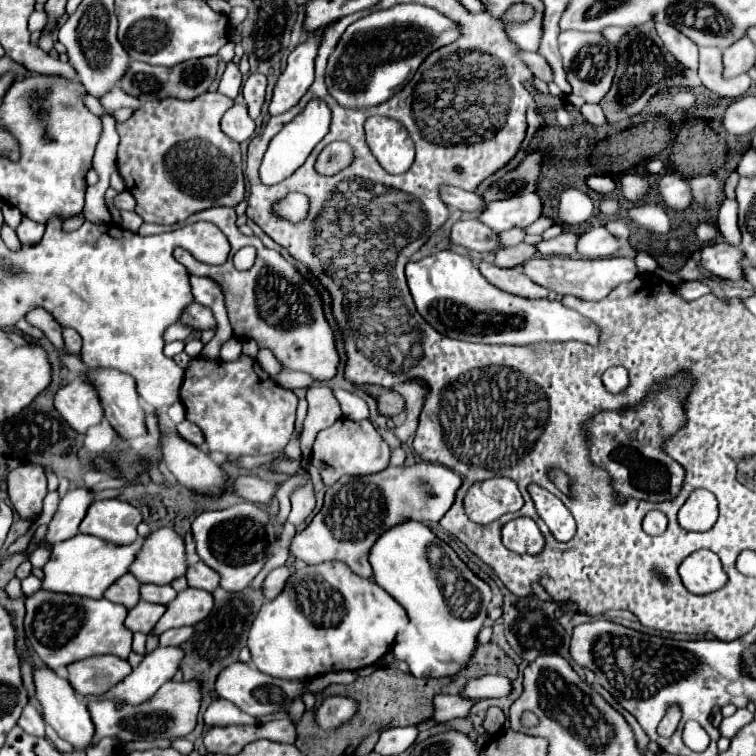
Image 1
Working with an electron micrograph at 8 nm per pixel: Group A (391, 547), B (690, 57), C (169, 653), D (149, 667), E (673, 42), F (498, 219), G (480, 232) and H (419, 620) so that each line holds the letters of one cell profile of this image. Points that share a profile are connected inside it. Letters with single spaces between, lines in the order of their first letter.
A H
B E
C D
F
G

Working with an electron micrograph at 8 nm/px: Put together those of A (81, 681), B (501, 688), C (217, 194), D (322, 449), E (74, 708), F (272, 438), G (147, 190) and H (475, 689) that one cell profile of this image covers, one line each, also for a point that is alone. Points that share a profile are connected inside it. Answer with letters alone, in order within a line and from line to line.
A
B H
C G
D
E
F

